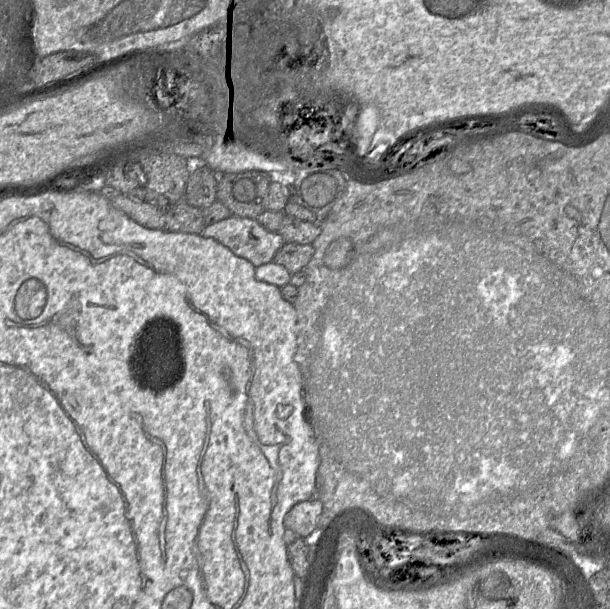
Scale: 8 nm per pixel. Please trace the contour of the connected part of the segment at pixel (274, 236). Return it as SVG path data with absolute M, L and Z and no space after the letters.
M236 215L206 225L200 235L215 239L235 255L250 261L255 267L273 261L276 252L285 243L284 238L278 232L267 230L256 219L242 218Z

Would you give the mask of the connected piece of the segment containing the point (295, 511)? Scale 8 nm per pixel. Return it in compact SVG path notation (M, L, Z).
M310 498L295 504L286 514L285 528L293 530L300 538L310 539L317 532L317 521L322 513L319 498Z

